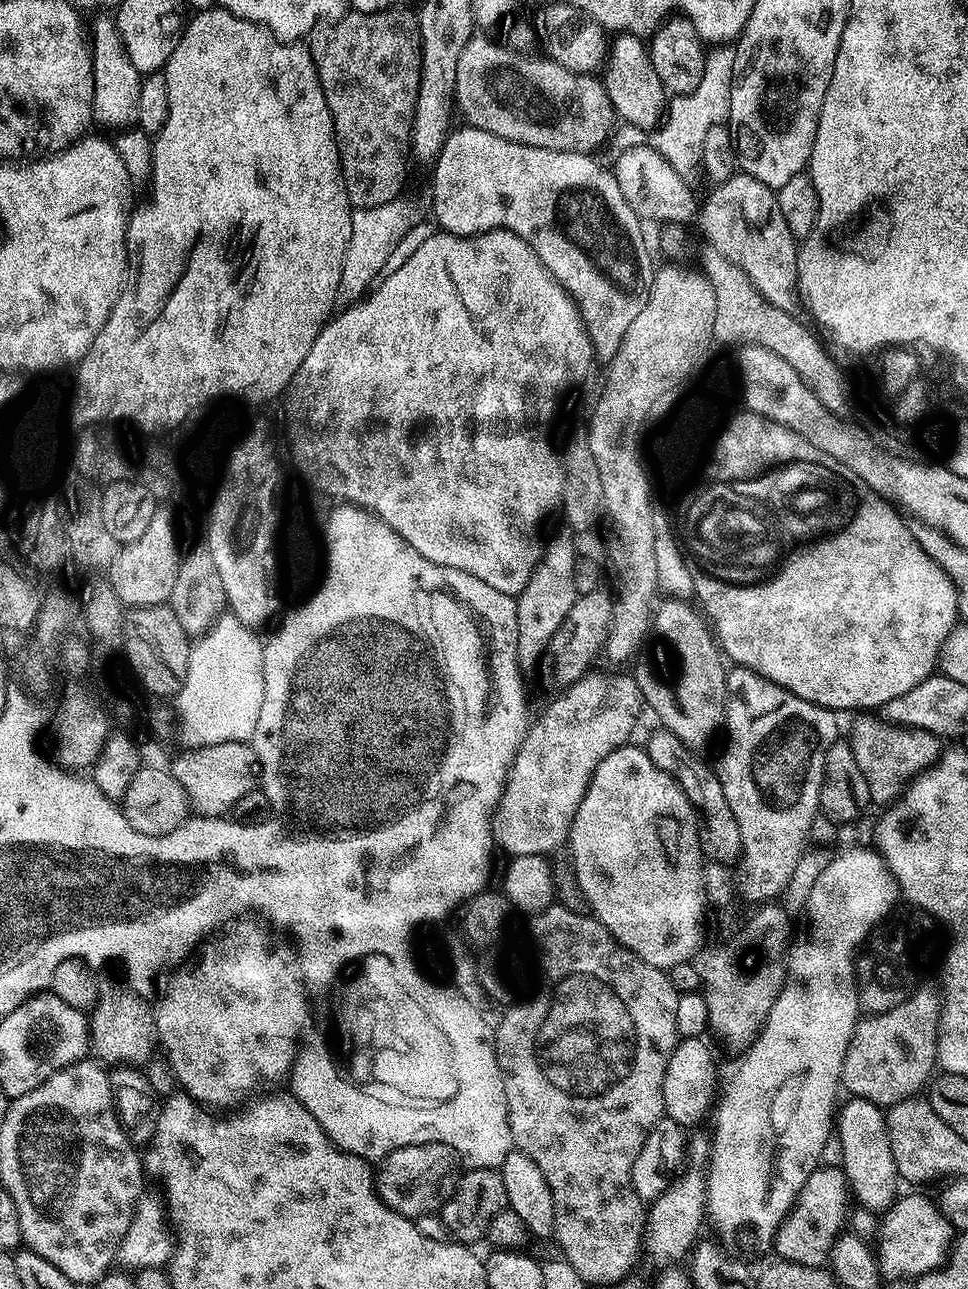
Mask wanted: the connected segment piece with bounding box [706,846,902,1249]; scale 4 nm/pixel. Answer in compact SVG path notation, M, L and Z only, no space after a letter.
M875 847L852 848L849 852L833 855L832 860L826 866L822 874L815 879L813 889L810 890L806 905L808 905L808 929L804 932L804 937L797 939L788 949L786 963L788 974L784 977L784 988L778 994L770 1014L766 1018L763 1028L760 1029L755 1040L747 1045L744 1057L740 1060L740 1065L736 1068L736 1073L732 1076L732 1081L728 1084L728 1089L724 1092L724 1098L720 1102L720 1110L716 1114L716 1134L712 1142L712 1165L707 1165L706 1175L708 1178L708 1206L710 1220L717 1224L724 1232L732 1232L735 1228L744 1228L740 1240L748 1248L768 1248L773 1247L778 1226L788 1216L792 1204L798 1198L802 1186L806 1186L806 1178L814 1174L814 1170L821 1167L822 1150L826 1142L834 1134L834 1113L838 1108L836 1095L842 1092L842 1062L846 1058L846 1050L850 1046L850 1038L856 1029L856 1021L861 1019L862 1009L860 1006L860 993L855 979L844 980L844 975L852 968L852 955L856 952L856 947L864 939L871 937L885 923L884 919L892 912L892 907L896 904L896 899L901 899L900 883L894 878L894 874L889 870L884 857L880 855Z

